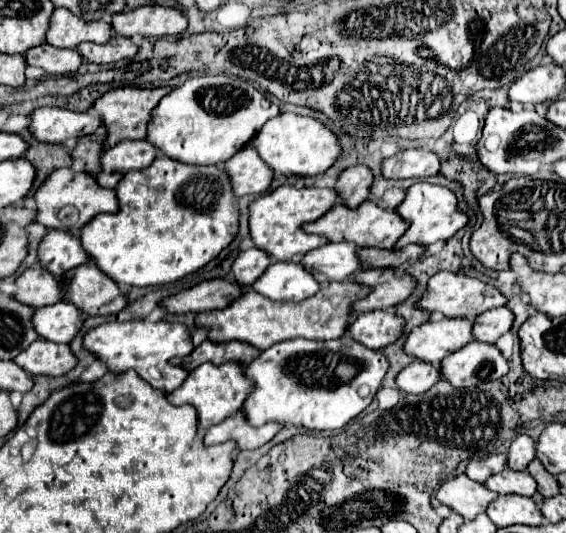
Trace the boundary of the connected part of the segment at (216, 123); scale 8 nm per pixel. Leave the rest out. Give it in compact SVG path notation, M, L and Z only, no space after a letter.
M203 74L185 80L183 86L161 98L149 118L145 140L153 142L159 154L191 166L223 164L277 114L279 108L245 80L227 74Z

